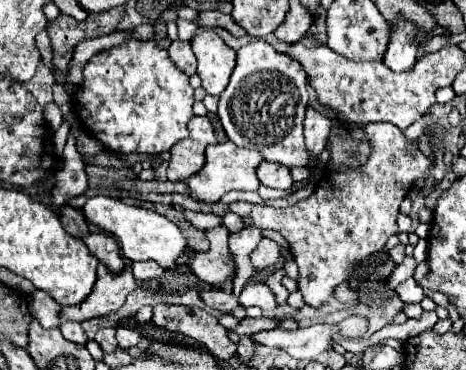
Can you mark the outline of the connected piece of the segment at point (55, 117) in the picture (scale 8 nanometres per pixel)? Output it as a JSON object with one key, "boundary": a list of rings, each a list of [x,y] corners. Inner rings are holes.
{"boundary":[[[47,103],[45,105],[45,109],[43,109],[43,117],[51,123],[51,127],[57,131],[59,129],[59,125],[63,123],[63,117],[61,117],[61,111],[59,111],[59,107],[55,105],[55,103]]]}

